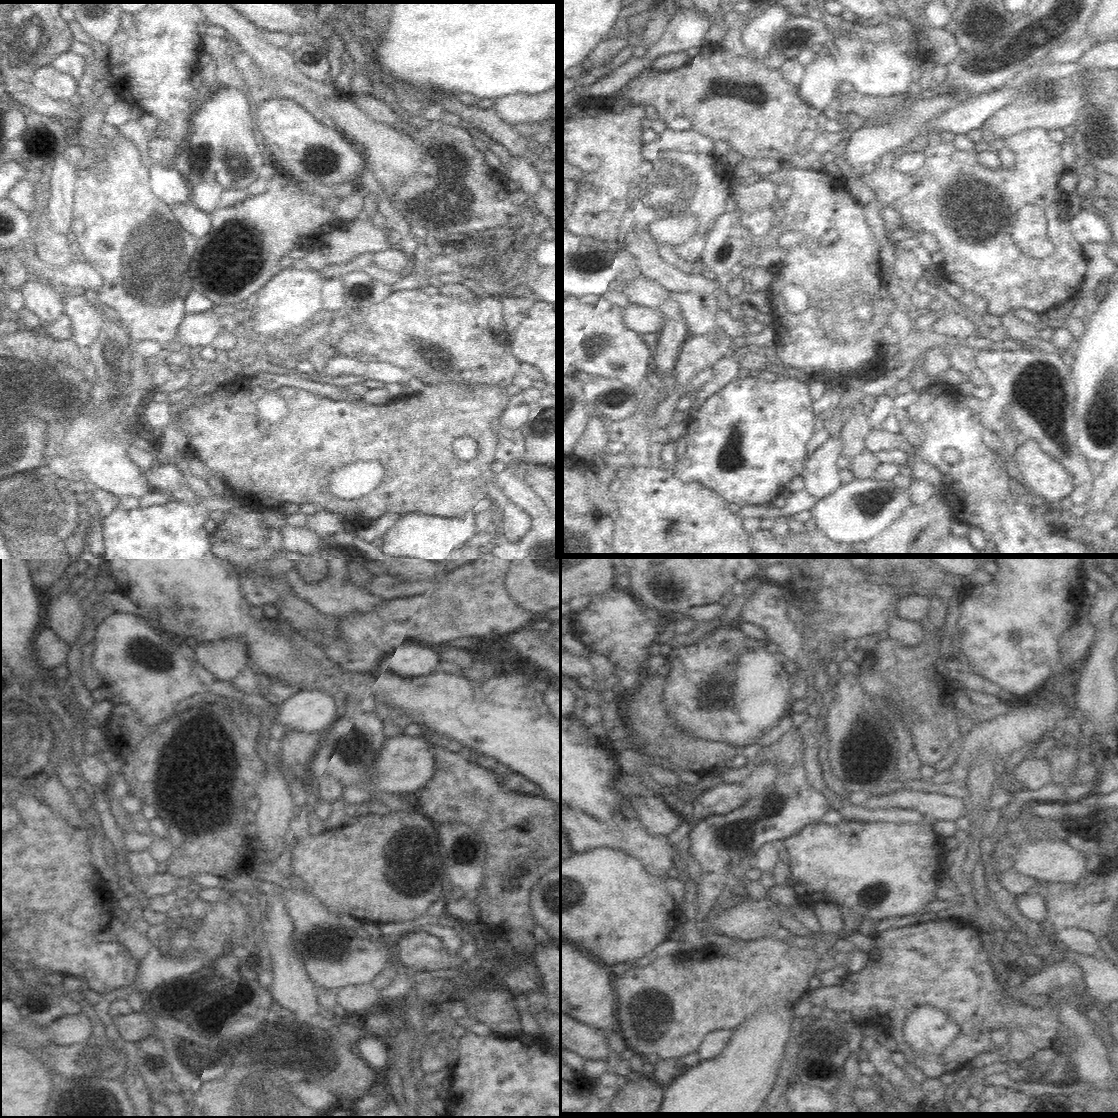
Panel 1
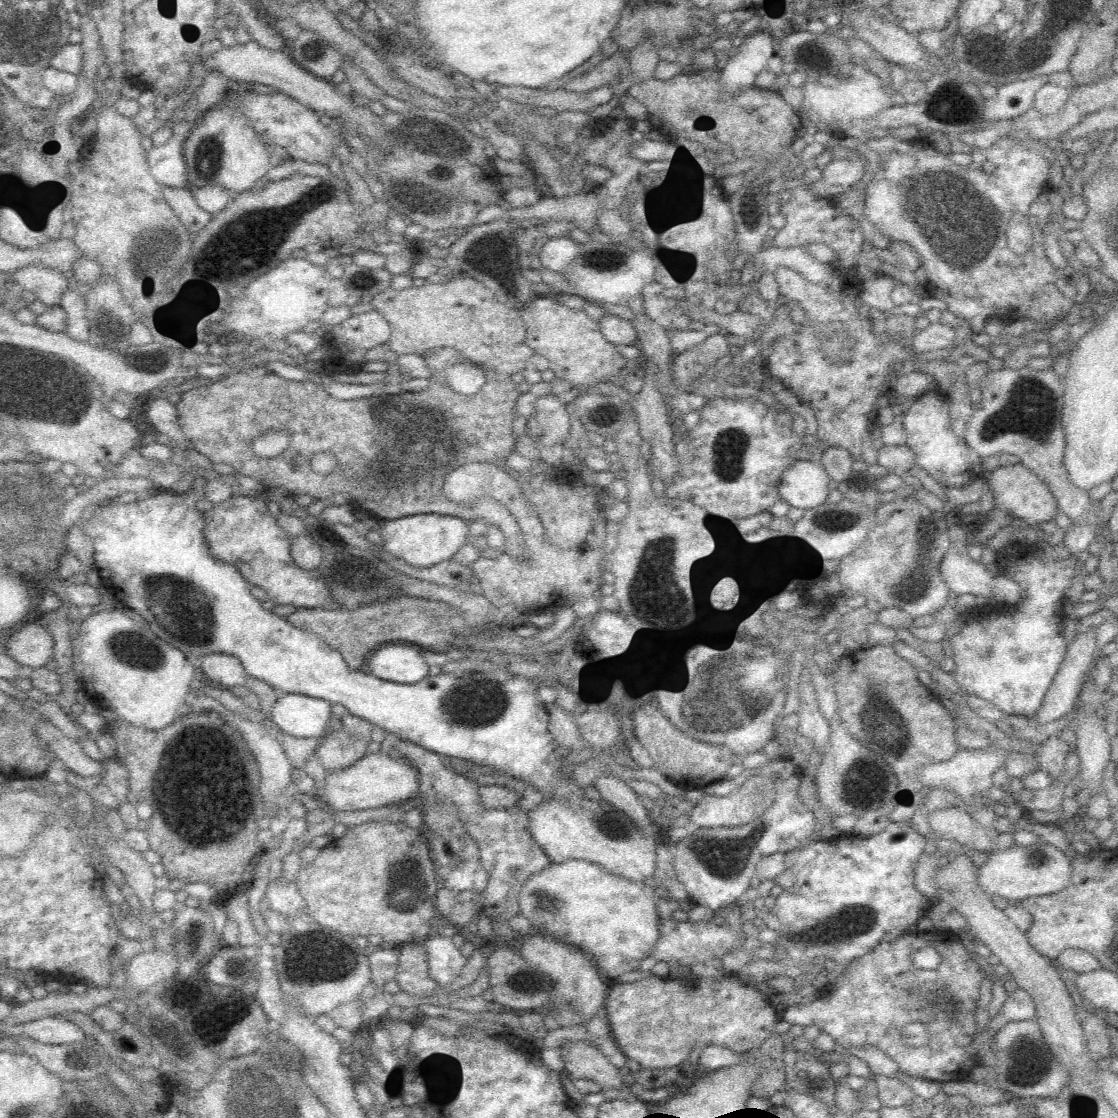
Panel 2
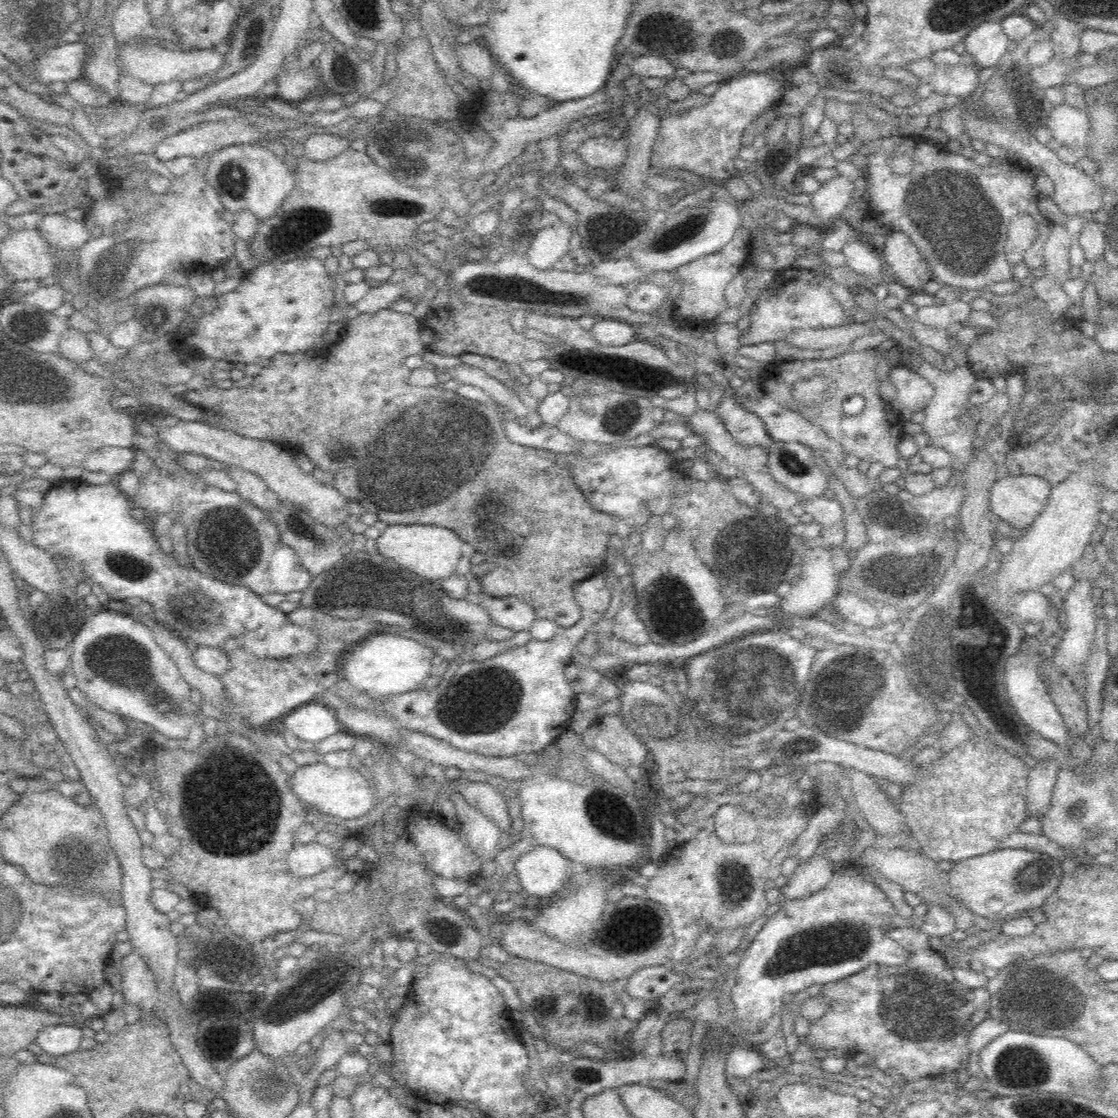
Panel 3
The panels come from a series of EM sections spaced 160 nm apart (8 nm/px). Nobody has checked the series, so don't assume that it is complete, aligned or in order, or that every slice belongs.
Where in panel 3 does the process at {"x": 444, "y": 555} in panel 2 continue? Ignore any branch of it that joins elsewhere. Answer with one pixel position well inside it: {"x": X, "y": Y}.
{"x": 433, "y": 552}

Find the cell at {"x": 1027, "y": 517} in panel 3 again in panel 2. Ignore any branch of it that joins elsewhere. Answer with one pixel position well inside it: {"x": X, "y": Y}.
{"x": 1016, "y": 489}

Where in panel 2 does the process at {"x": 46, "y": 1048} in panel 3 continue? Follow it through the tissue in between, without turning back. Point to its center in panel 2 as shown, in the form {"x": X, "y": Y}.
{"x": 49, "y": 1030}

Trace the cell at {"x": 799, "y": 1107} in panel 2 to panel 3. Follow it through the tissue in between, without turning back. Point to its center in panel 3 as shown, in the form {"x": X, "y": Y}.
{"x": 810, "y": 1099}

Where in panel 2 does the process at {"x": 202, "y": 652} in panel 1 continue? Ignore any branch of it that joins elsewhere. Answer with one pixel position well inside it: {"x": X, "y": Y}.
{"x": 223, "y": 669}

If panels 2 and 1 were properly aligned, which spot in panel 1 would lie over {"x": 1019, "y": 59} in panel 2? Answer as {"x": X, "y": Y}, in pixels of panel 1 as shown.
{"x": 1027, "y": 46}

